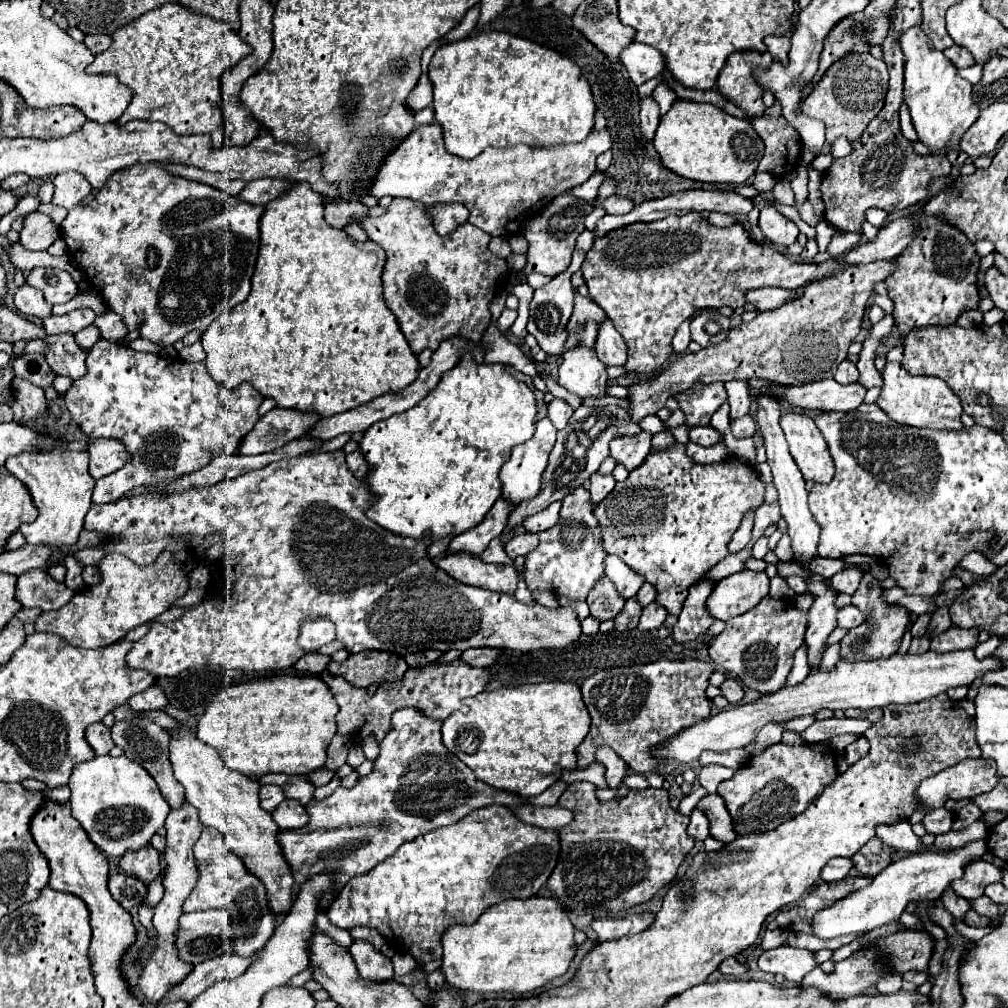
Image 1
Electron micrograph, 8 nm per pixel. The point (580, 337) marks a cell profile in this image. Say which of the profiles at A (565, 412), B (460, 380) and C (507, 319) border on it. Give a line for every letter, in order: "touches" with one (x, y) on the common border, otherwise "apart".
A: apart
B: apart
C: apart

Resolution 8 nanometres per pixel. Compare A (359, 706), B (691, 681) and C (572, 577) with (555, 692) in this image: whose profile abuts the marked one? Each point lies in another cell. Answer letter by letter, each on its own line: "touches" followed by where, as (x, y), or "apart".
A: touches (461, 703)
B: touches (589, 728)
C: apart

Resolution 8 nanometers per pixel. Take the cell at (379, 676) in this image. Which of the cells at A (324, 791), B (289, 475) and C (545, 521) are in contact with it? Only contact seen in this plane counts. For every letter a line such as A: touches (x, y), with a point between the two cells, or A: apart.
A: apart
B: touches (377, 649)
C: apart

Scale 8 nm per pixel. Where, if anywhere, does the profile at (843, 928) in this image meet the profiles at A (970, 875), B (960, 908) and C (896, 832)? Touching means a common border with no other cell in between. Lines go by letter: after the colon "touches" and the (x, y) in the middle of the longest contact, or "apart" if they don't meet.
A: touches (962, 870)
B: touches (944, 891)
C: touches (913, 853)

